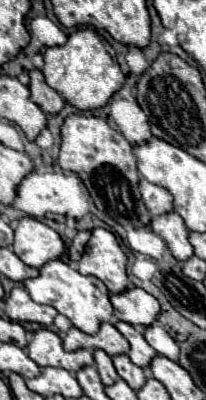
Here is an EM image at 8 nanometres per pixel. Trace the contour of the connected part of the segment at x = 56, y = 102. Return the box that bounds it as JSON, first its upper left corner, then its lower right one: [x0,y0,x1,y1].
[28,69,64,115]

